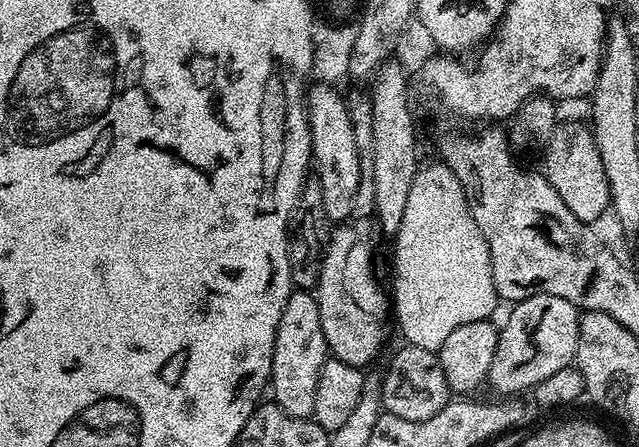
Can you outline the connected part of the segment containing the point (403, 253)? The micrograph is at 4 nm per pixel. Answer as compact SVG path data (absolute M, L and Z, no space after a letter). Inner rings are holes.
M443 162L435 163L428 164L425 168L423 165L417 171L414 182L410 186L410 194L406 194L406 212L402 214L402 226L394 237L394 243L396 243L396 277L392 280L392 288L390 287L390 304L394 309L394 324L396 320L401 334L405 336L404 340L414 347L422 347L424 350L439 353L442 342L446 342L446 338L453 330L458 330L458 326L463 326L465 322L478 322L479 320L489 319L493 315L491 312L495 310L496 304L498 305L498 297L496 287L492 281L492 267L490 266L488 247L470 214L466 194L462 190L458 178L450 171L447 164Z

